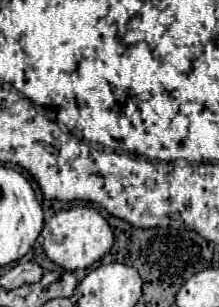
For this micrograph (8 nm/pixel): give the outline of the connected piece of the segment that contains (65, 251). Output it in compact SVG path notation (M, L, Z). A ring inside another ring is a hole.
M78 206L78 208L70 208L70 210L60 210L58 214L54 214L50 218L50 222L44 226L44 252L46 256L62 266L64 270L72 272L72 270L84 270L90 268L92 264L96 264L104 254L110 252L114 242L112 230L108 226L108 222L100 216L98 210L94 210L92 206Z

